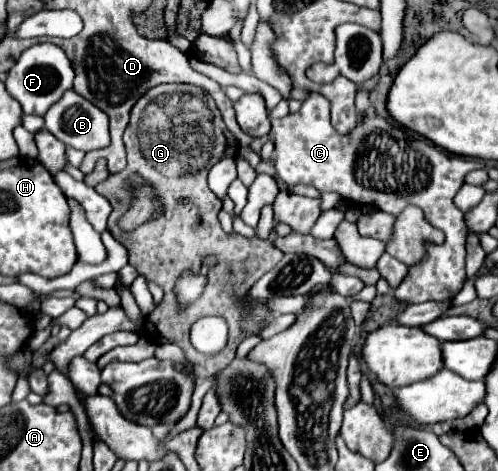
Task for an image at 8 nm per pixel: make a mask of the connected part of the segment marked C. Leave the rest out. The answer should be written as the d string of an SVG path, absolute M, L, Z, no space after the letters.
M315 95L303 101L303 107L295 115L287 115L283 119L273 119L273 143L275 143L275 173L277 179L281 179L289 189L295 185L313 185L315 189L323 191L337 191L345 199L349 199L355 205L375 205L377 209L385 213L399 215L407 205L417 205L423 209L425 219L439 231L445 233L445 243L443 245L427 245L427 257L415 265L409 267L409 275L405 281L399 285L395 291L395 297L399 301L405 301L409 305L413 303L423 303L423 301L443 301L455 295L465 281L465 225L463 225L463 213L461 209L453 203L453 197L465 183L465 175L473 171L473 167L481 167L479 161L467 159L467 157L449 157L447 151L431 143L429 139L421 137L415 131L405 129L391 117L381 117L381 115L365 115L357 127L341 135L333 129L331 119L329 119L329 107L327 99Z

